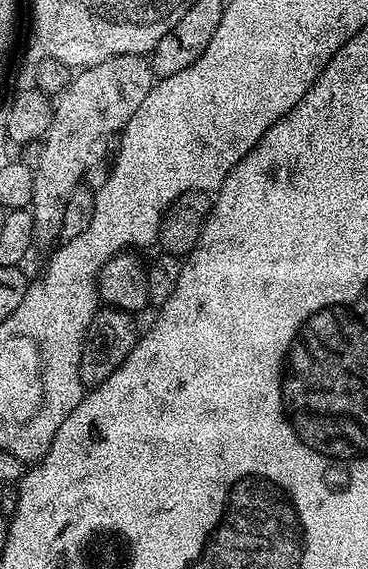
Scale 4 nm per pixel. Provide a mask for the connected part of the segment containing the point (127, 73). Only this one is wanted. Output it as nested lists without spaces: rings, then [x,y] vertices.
[[[129,53],[75,72],[68,87],[57,94],[52,127],[42,141],[40,159],[33,166],[34,182],[29,211],[34,217],[35,242],[59,240],[60,223],[64,223],[64,207],[72,191],[83,184],[82,176],[90,165],[94,145],[113,133],[114,136],[121,134],[128,119],[132,119],[132,115],[136,115],[144,103],[144,95],[148,95],[155,80],[149,60],[145,56]]]

